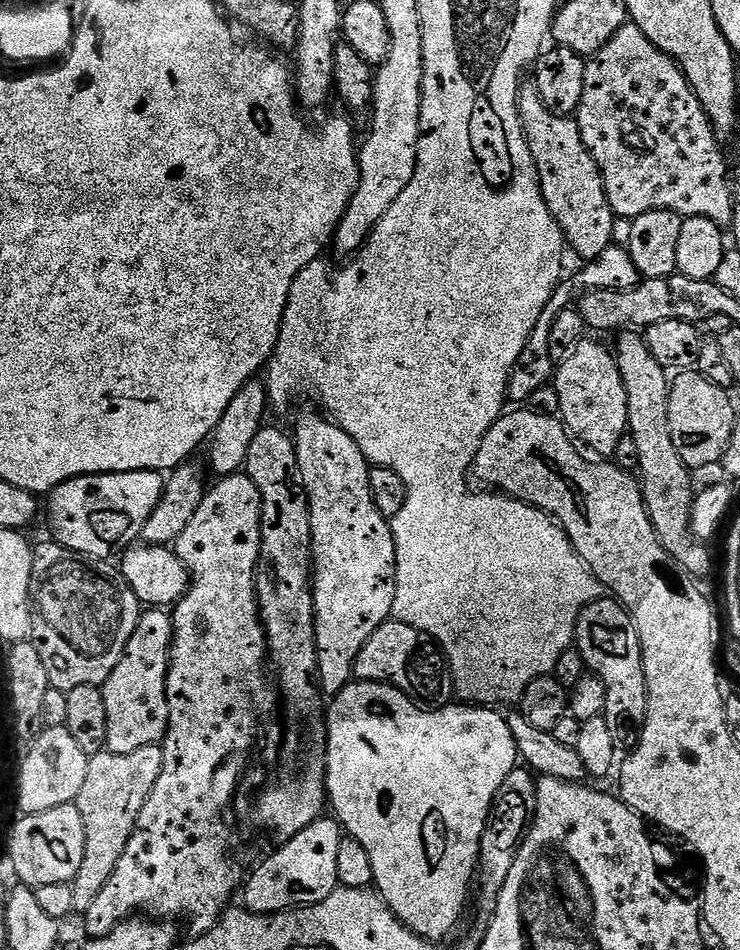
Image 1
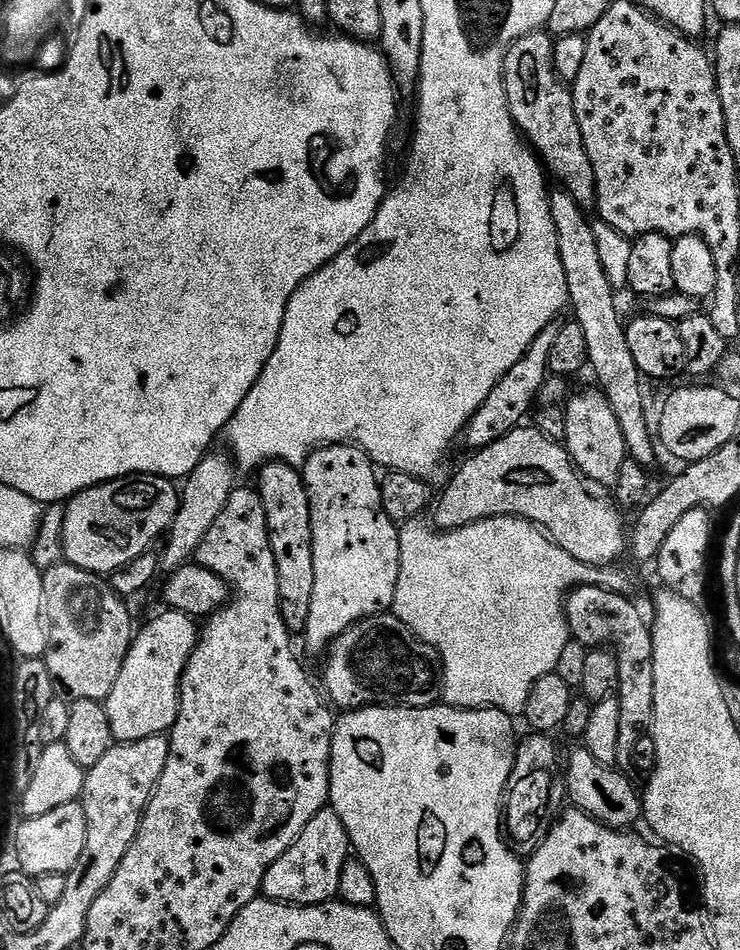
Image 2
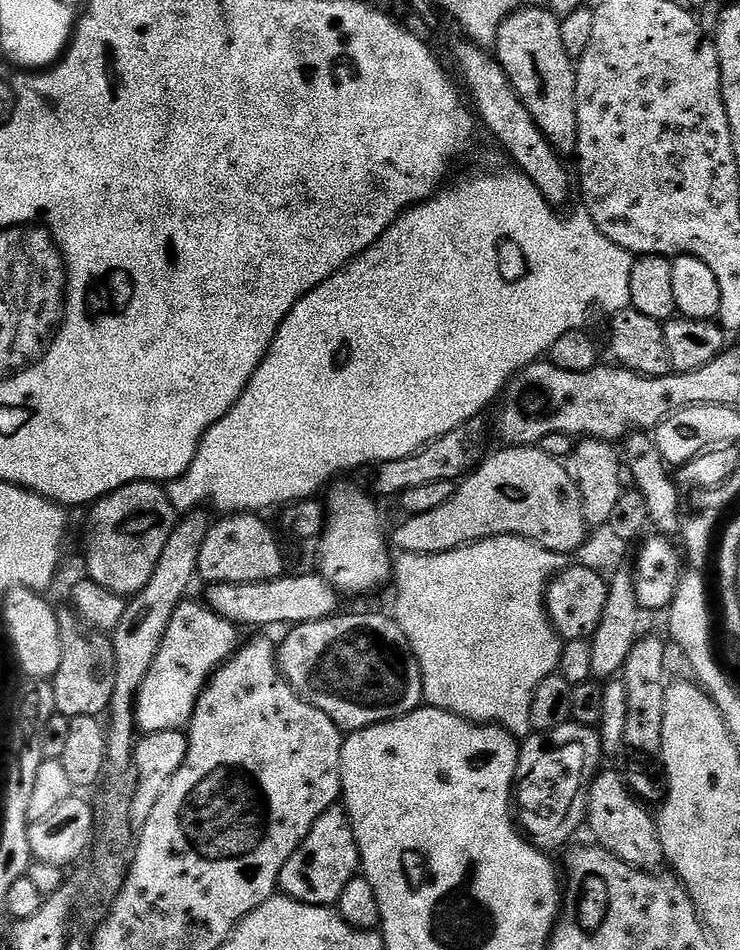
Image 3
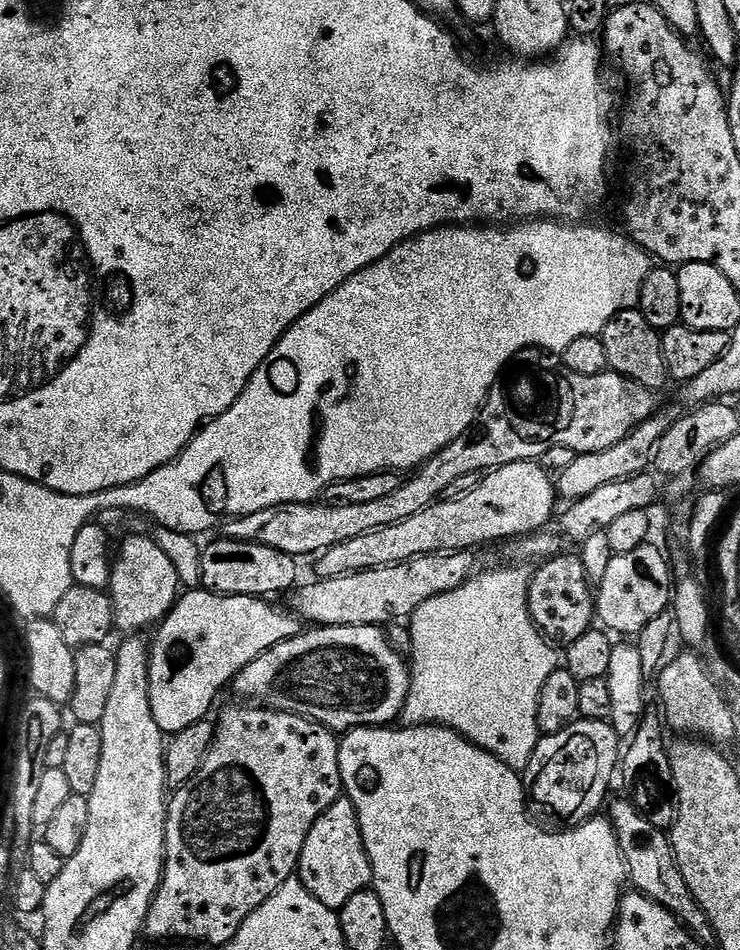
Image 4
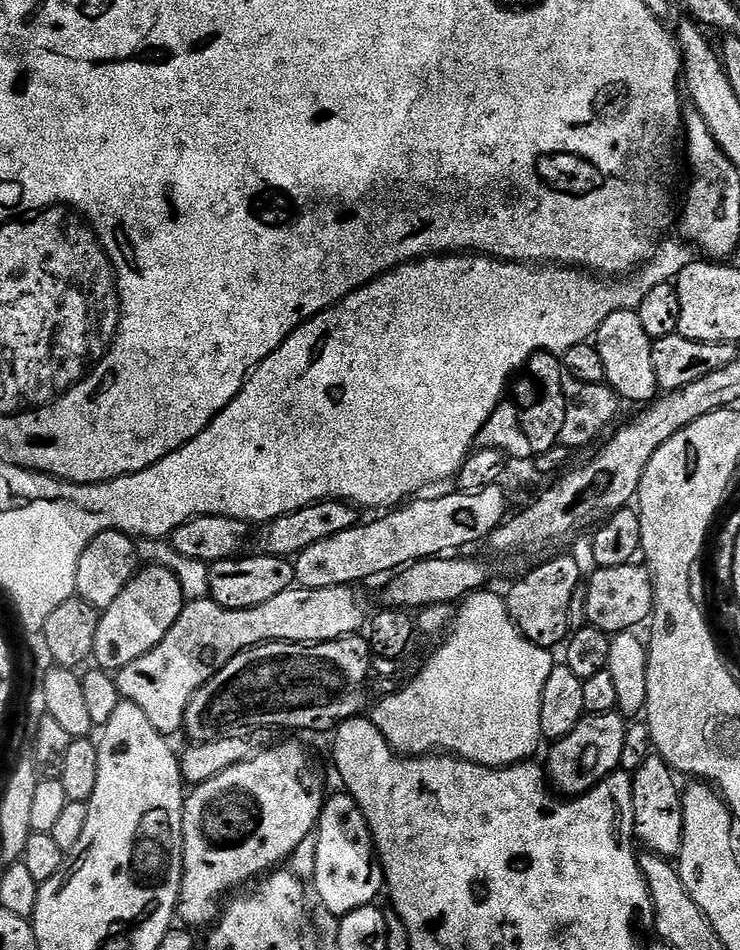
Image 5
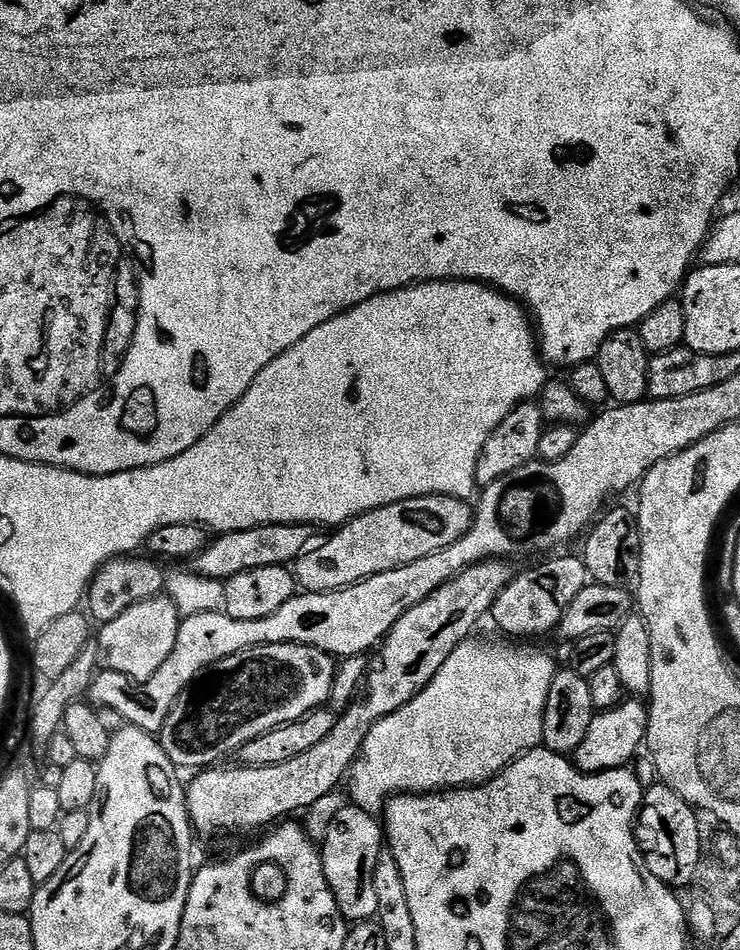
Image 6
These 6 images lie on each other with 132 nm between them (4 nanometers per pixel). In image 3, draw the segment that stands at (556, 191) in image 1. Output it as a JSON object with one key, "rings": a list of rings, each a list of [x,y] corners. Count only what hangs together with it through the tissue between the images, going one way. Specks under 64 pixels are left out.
{"rings":[[[547,6],[509,12],[496,35],[494,55],[553,148],[560,154],[572,154],[578,138],[576,64],[573,56],[566,54],[566,46],[562,46],[560,21],[561,17],[555,16]]]}

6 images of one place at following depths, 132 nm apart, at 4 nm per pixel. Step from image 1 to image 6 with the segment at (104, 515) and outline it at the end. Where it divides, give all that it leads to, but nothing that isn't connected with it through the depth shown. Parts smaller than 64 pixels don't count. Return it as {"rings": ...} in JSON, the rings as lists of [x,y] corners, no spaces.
{"rings":[[[161,594],[130,606],[114,622],[103,625],[98,632],[99,659],[110,672],[126,674],[135,680],[150,678],[170,658],[182,617],[167,594]]]}

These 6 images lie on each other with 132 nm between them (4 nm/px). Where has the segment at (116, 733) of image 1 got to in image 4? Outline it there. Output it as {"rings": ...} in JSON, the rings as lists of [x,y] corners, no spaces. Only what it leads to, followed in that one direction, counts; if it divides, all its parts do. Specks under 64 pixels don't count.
{"rings":[[[188,590],[177,599],[168,615],[155,629],[156,641],[150,644],[148,661],[150,662],[150,710],[154,710],[154,722],[166,734],[175,734],[194,726],[194,722],[209,715],[216,695],[227,689],[236,675],[254,658],[266,654],[284,640],[300,635],[302,621],[295,612],[287,607],[279,608],[267,599],[259,596],[222,596],[219,592],[207,590]]]}

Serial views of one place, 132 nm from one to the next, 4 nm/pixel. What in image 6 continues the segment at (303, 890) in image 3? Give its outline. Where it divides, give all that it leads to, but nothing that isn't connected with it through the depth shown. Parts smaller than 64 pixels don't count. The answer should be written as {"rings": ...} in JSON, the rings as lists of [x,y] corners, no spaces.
{"rings":[[[355,806],[340,808],[338,814],[334,814],[334,822],[330,822],[330,830],[326,830],[322,841],[326,882],[330,882],[338,910],[349,922],[368,922],[376,916],[378,897],[374,891],[374,865],[385,844],[386,833],[381,821]]]}

